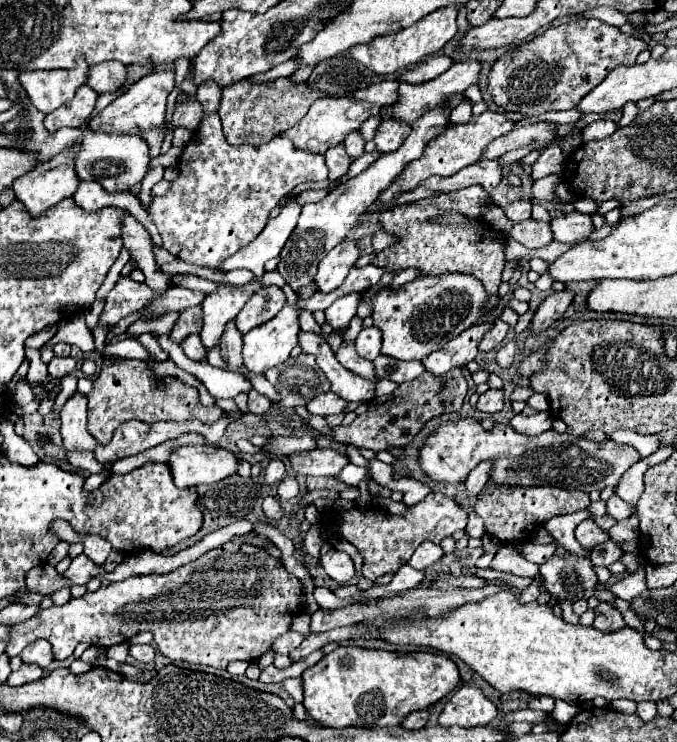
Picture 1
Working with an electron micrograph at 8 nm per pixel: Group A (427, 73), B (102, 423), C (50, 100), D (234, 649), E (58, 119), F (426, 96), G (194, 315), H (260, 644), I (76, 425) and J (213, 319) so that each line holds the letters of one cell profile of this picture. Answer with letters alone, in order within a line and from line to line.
A
B
C
D H
E
F
G
I
J

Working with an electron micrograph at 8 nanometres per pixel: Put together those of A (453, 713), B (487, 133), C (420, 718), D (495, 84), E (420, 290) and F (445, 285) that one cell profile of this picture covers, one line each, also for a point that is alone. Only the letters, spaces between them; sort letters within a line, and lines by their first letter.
A
B
C
D
E F

